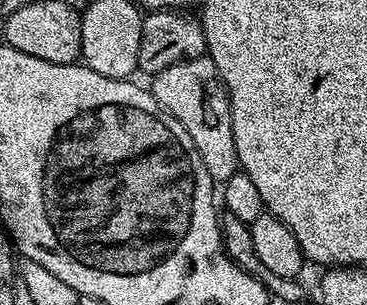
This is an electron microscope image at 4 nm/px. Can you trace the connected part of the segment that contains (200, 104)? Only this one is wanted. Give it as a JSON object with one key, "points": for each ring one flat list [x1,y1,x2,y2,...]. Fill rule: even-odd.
{"points":[[206,55,190,61,180,61,156,73,152,81,153,98,170,115,179,119,179,123,183,123,183,131,191,135,191,143,195,143,203,159,203,167,207,167,214,182,224,183,227,179,231,179,231,175,239,172,235,135,231,127,229,93,221,82,221,76,212,59]]}

